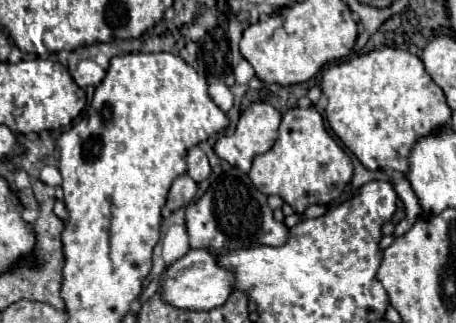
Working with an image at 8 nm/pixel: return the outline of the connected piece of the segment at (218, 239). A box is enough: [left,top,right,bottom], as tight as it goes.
[186,169,290,251]

